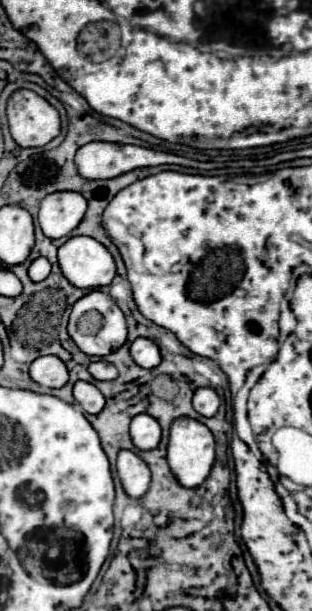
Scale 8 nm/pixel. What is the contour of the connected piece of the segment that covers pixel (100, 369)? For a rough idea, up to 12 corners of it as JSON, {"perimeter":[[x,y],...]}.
{"perimeter":[[106,361],[90,363],[94,379],[110,381],[118,377],[118,369]]}

